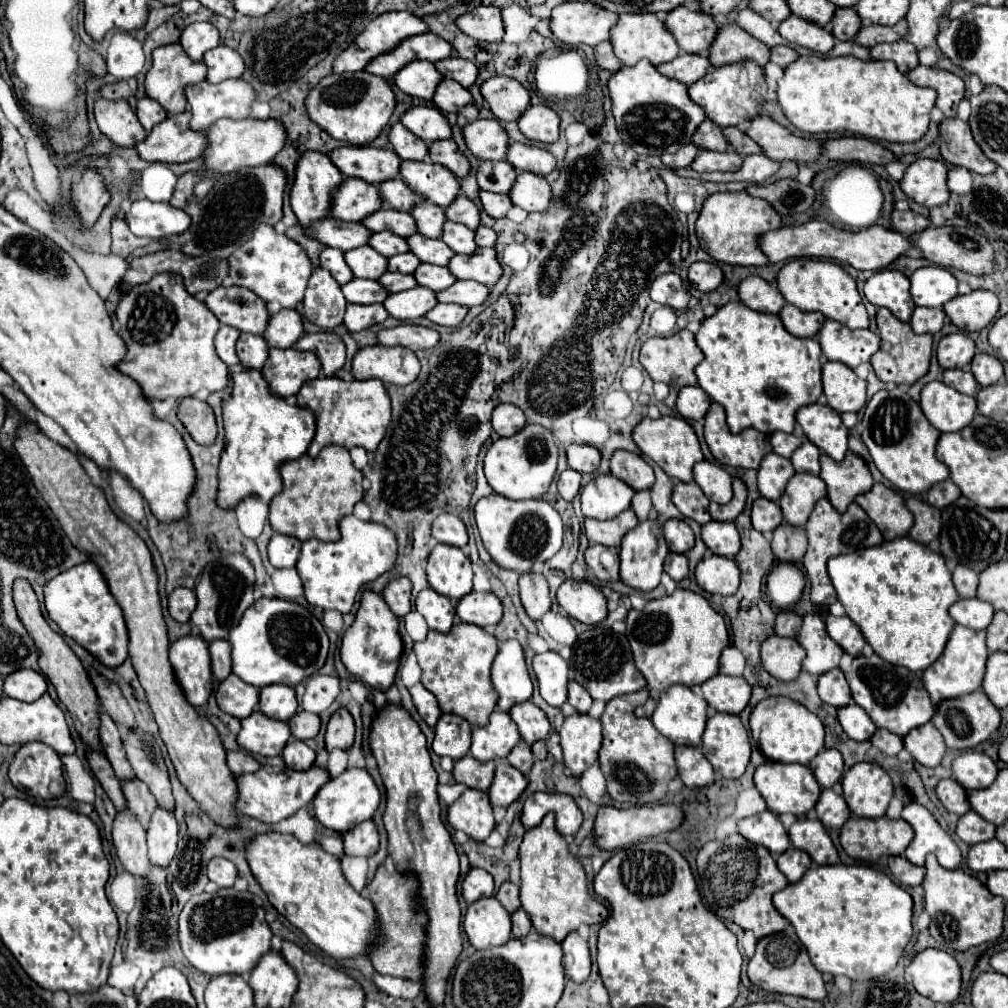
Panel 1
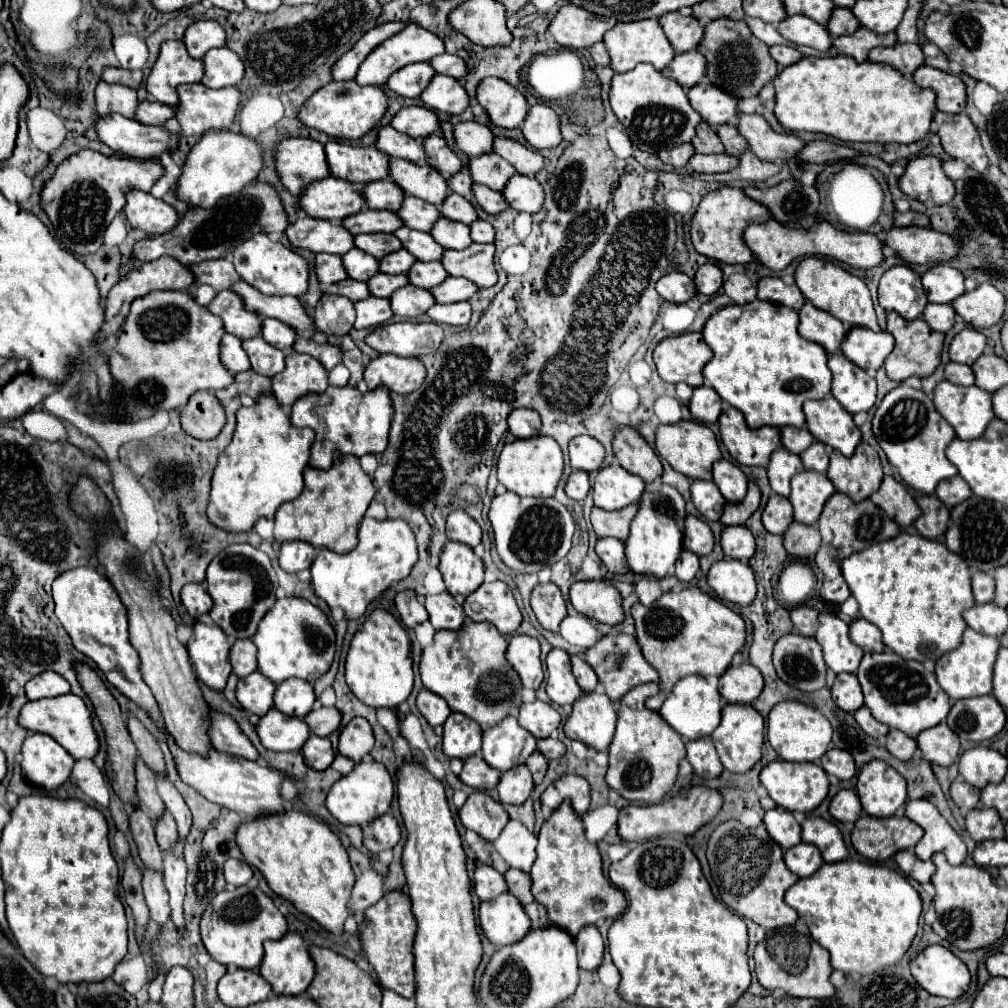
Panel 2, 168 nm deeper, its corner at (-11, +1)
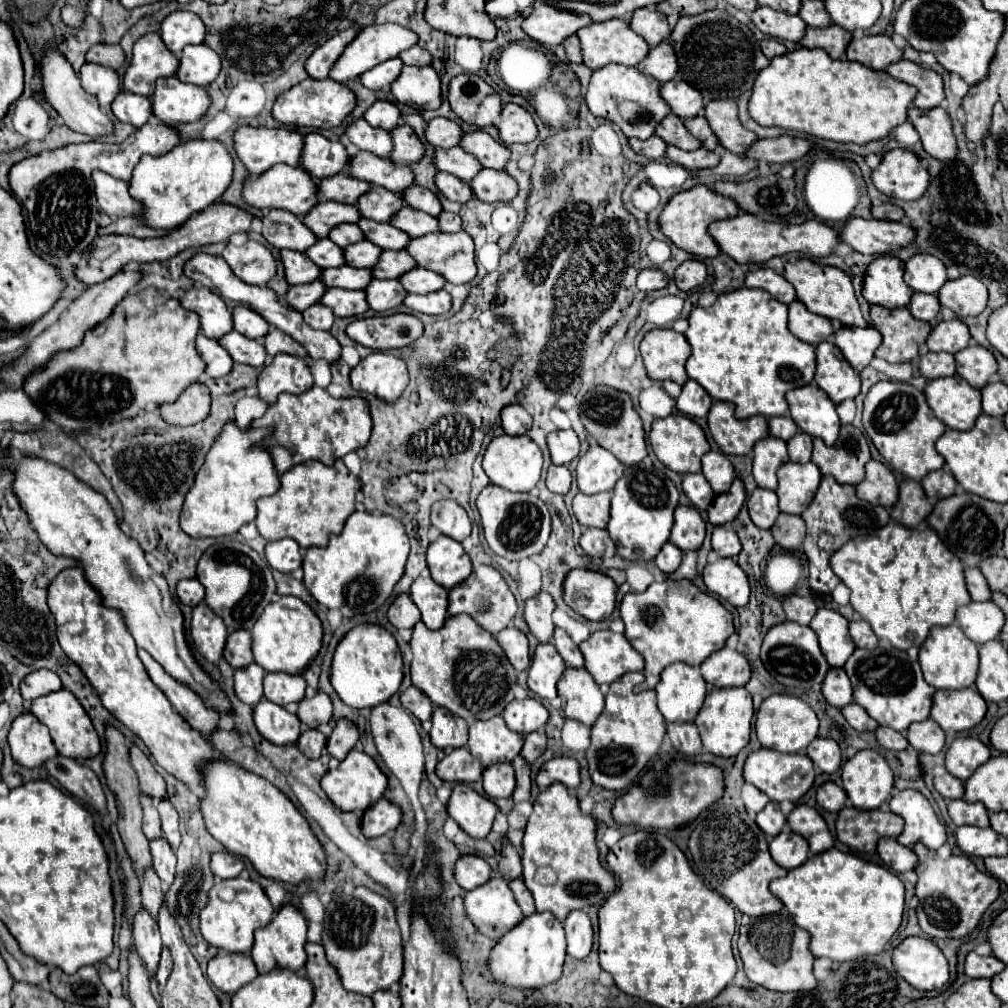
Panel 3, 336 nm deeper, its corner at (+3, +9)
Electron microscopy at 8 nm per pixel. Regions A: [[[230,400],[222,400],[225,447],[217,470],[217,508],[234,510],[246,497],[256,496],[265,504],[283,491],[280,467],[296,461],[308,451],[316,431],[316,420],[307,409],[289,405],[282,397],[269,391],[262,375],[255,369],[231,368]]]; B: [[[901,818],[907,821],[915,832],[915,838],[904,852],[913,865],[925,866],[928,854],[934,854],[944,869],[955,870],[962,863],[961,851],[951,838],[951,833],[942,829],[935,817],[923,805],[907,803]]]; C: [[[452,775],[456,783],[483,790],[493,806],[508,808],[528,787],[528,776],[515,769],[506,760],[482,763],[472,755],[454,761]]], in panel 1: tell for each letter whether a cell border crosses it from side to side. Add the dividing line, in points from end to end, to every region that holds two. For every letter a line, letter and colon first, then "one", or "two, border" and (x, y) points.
A: one
B: one
C: two, border (494, 762), (493, 778), (486, 791)

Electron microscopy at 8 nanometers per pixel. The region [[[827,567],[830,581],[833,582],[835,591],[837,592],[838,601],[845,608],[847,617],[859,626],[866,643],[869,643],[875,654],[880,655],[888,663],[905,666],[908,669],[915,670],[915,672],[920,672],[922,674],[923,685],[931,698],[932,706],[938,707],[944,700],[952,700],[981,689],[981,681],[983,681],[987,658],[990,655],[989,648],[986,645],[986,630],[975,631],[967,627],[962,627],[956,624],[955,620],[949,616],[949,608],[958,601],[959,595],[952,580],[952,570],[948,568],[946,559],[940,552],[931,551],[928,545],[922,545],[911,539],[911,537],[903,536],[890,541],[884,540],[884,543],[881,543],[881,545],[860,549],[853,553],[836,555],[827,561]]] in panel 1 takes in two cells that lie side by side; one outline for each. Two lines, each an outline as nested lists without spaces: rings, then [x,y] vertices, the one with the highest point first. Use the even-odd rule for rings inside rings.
[[[903,536],[890,541],[884,540],[884,543],[881,543],[881,545],[860,549],[853,553],[836,555],[827,561],[827,567],[830,581],[833,582],[835,591],[837,592],[838,601],[840,601],[843,608],[845,608],[847,617],[859,626],[859,629],[863,632],[866,643],[869,643],[873,651],[875,651],[875,654],[880,655],[881,658],[884,658],[888,663],[892,663],[892,665],[905,666],[908,669],[920,673],[922,673],[924,669],[929,668],[929,665],[934,663],[934,661],[941,656],[956,624],[955,620],[949,616],[949,608],[958,601],[959,595],[952,580],[952,570],[948,568],[946,559],[940,552],[936,553],[935,551],[931,551],[928,545],[922,545],[914,541],[914,539],[911,539],[911,537]]]
[[[955,624],[941,656],[921,673],[923,685],[929,693],[932,706],[938,707],[944,700],[952,700],[980,690],[989,655],[986,630],[975,631]]]

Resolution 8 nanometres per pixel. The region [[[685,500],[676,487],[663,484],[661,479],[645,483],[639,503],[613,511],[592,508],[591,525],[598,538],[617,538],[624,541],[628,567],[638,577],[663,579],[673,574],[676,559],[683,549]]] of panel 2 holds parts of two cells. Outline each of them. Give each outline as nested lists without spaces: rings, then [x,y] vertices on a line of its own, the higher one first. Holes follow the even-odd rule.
[[[656,479],[645,483],[639,505],[635,520],[630,524],[628,538],[624,541],[628,567],[638,577],[655,577],[657,580],[666,578],[673,574],[676,559],[683,549],[685,500],[676,487]]]
[[[639,503],[613,511],[594,507],[589,519],[598,538],[612,537],[625,541],[629,535],[630,524],[632,520],[635,520],[638,509],[640,509]]]

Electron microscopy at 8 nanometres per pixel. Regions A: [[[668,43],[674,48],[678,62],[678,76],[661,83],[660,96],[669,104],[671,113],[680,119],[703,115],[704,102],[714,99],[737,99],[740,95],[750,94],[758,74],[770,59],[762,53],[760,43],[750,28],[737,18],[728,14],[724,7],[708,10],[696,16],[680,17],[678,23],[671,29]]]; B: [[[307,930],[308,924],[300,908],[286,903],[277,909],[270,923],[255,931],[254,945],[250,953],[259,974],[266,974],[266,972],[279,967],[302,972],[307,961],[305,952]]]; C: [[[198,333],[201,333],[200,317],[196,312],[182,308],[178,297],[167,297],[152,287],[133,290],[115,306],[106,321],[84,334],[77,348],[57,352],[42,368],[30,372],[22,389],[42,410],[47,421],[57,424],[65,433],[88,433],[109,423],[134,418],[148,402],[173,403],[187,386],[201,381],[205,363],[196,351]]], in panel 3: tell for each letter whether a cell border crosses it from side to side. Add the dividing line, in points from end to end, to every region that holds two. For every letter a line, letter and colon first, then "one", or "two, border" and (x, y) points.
A: two, border (678, 76), (692, 85), (700, 93), (704, 101)
B: one
C: one

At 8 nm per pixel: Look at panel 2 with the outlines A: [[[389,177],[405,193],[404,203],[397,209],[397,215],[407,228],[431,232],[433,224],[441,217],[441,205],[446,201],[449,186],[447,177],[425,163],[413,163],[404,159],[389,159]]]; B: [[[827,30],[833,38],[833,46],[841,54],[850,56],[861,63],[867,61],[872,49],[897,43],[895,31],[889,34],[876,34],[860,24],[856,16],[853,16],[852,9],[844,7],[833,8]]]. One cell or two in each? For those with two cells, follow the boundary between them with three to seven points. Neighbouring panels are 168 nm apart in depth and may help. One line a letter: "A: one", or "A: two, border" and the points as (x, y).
A: two, border (405, 195), (414, 195), (433, 203), (439, 208)
B: two, border (861, 25), (851, 33), (839, 35), (833, 39)

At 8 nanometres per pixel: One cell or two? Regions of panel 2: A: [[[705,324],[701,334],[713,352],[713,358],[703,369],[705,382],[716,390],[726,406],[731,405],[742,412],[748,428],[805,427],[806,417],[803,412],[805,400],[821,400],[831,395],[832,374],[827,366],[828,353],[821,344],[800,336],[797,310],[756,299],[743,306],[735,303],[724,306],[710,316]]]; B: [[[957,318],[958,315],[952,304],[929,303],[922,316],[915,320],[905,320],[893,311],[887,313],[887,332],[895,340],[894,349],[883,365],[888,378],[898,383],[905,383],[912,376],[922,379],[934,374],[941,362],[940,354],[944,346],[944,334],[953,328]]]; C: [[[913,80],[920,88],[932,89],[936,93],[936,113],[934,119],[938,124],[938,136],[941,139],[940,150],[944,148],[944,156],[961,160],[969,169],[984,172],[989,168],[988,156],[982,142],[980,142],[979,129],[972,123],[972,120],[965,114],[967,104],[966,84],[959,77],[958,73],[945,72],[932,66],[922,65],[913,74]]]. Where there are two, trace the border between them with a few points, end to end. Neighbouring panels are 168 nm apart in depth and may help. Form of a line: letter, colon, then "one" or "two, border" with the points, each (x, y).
A: one
B: two, border (920, 317), (933, 329), (944, 333)
C: two, border (937, 111), (945, 113), (964, 111)

